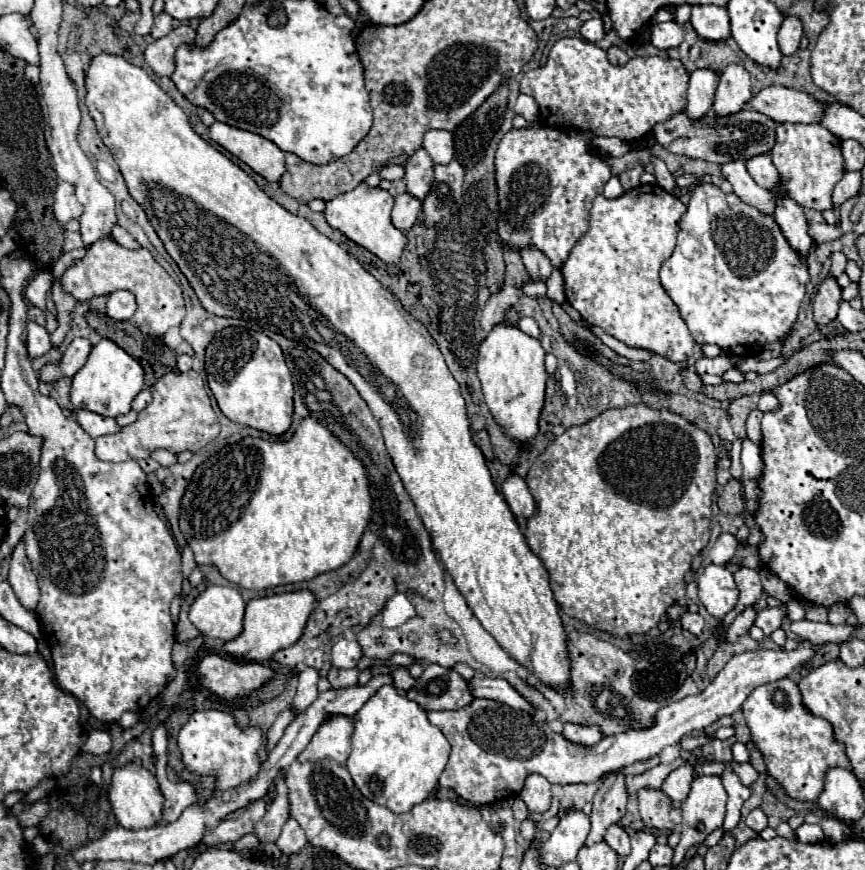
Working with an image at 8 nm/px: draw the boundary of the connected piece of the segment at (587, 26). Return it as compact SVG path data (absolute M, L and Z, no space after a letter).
M588 19L588 21L582 25L580 33L582 33L582 37L584 37L586 41L590 41L590 43L596 43L596 41L600 41L600 39L604 37L602 19Z

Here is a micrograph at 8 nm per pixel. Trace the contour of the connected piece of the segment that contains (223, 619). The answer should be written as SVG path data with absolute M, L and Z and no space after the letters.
M208 585L190 607L190 621L206 637L222 641L236 639L244 629L246 603L238 589Z

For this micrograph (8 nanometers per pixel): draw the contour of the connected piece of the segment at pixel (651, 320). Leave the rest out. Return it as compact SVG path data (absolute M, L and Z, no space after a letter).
M656 183L640 185L616 199L606 199L604 195L598 195L590 209L590 231L574 245L570 257L560 269L564 275L566 299L580 313L582 319L586 319L590 325L600 327L604 333L616 337L628 347L648 349L674 363L682 363L692 357L694 339L686 323L682 321L678 307L660 285L658 271L662 261L666 261L676 247L676 235L680 231L680 217L684 211L686 207L682 205L682 201L666 193Z

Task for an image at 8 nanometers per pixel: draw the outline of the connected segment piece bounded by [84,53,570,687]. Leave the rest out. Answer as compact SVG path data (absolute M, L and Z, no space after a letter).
M96 55L92 57L88 69L86 69L86 99L84 105L88 107L90 117L94 119L94 125L104 141L104 145L112 151L114 161L120 167L120 173L126 181L128 193L132 195L132 199L144 209L144 213L148 215L148 221L152 223L152 227L156 229L160 241L164 243L168 255L176 261L176 265L180 267L180 271L186 275L186 279L190 281L192 289L196 291L200 305L218 317L236 317L236 319L246 319L250 323L260 325L266 331L274 331L280 333L288 339L300 341L304 345L308 345L310 349L318 351L334 369L338 369L342 375L346 375L350 379L350 383L358 389L360 397L368 403L370 411L374 413L374 417L378 419L380 427L382 427L382 435L388 447L388 453L396 465L396 471L400 473L400 479L404 481L404 489L410 493L418 515L422 517L430 537L432 537L432 547L440 553L440 563L444 565L444 569L450 573L450 577L454 579L458 591L464 595L468 607L472 609L474 617L482 623L482 627L498 641L498 645L514 659L518 661L524 669L528 669L536 679L540 679L540 683L548 685L548 687L566 687L568 685L568 673L570 673L570 663L568 663L568 649L566 649L566 633L562 627L562 621L558 617L558 603L552 595L552 589L548 585L548 573L542 565L542 561L530 551L526 537L522 535L512 511L508 509L504 497L496 491L496 485L492 483L490 471L486 467L486 461L482 457L482 451L472 443L472 433L470 433L470 421L466 415L466 405L464 405L464 397L460 395L460 387L454 381L452 373L448 371L444 357L436 345L436 341L430 337L430 333L426 331L426 327L412 317L402 303L396 299L394 301L394 293L390 289L386 289L380 281L376 281L352 255L348 255L340 245L336 245L334 241L330 241L326 235L318 233L310 221L288 213L284 207L280 207L274 199L270 199L258 185L256 181L244 173L236 163L232 163L226 155L222 155L218 149L214 149L210 143L206 143L200 135L194 133L194 129L188 123L186 113L154 83L154 79L142 69L136 67L132 63L128 63L124 57L120 55Z

